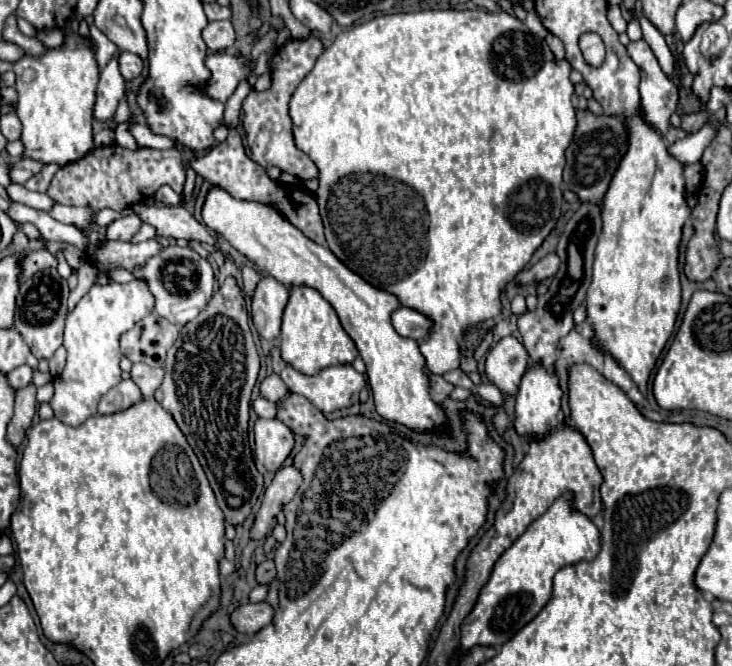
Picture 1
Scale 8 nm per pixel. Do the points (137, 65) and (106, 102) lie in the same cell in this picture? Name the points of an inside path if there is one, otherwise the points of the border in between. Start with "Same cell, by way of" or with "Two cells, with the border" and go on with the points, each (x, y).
Two cells, with the border (117, 57), (119, 63), (119, 70), (121, 71), (121, 76), (123, 76), (123, 78), (126, 81)

